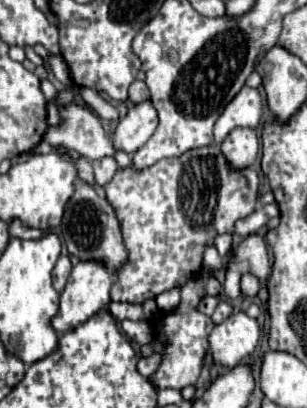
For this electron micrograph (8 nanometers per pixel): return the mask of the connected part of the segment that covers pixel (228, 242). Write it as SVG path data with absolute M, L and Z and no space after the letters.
M218 235L216 237L216 249L218 249L218 253L220 253L220 257L230 257L232 255L232 245L234 245L234 239L232 239L232 235Z

